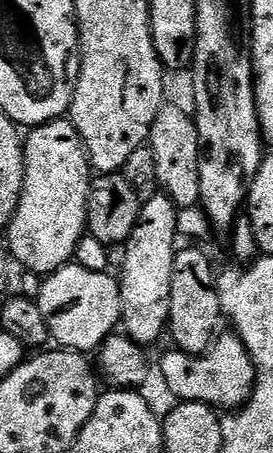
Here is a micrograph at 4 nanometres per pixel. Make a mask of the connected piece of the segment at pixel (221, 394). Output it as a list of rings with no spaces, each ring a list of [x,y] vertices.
[[[222,332],[212,349],[204,355],[176,355],[161,361],[161,377],[165,385],[181,401],[201,401],[221,411],[237,411],[253,396],[257,371],[249,348],[236,332]]]

